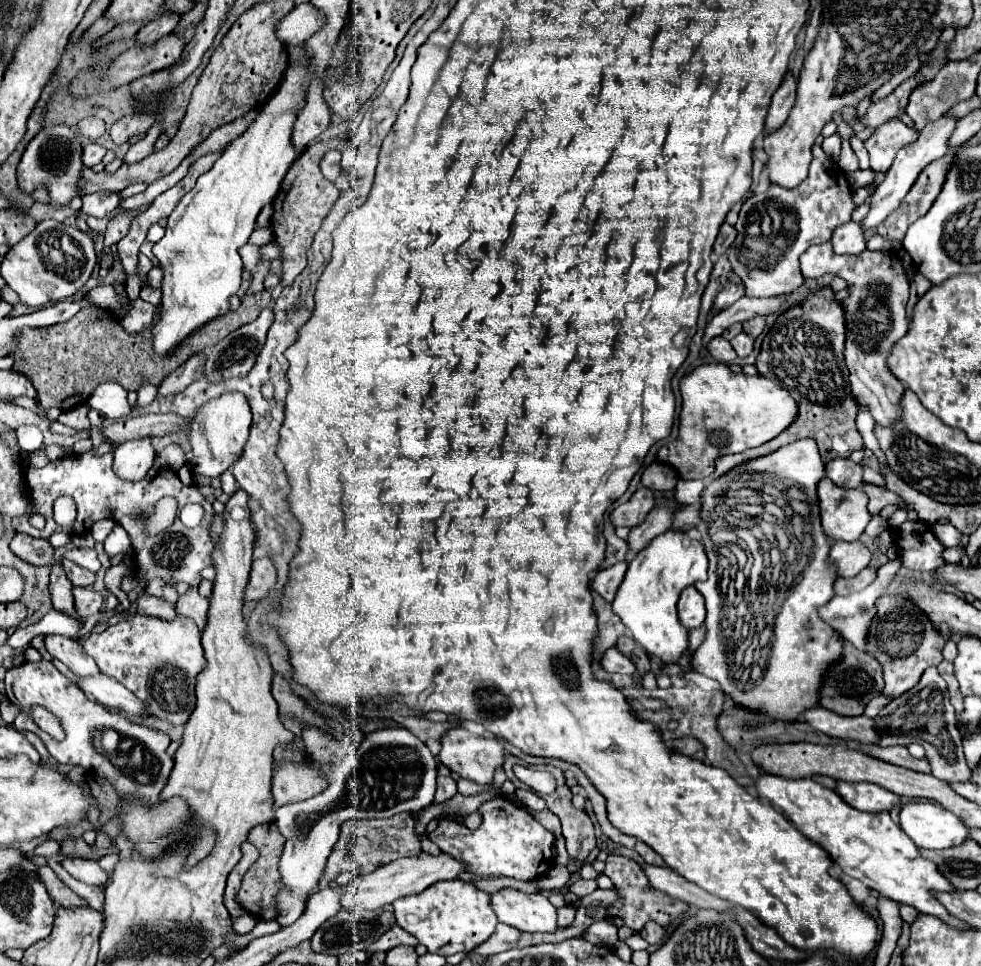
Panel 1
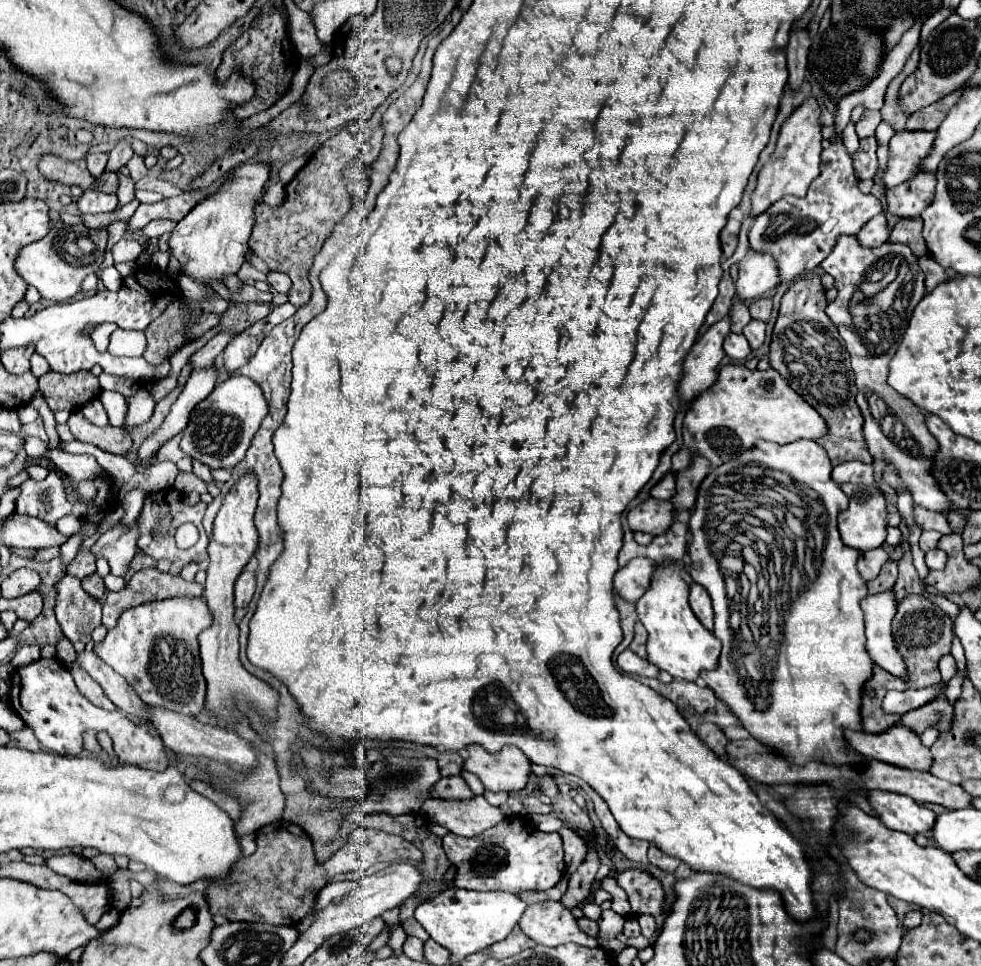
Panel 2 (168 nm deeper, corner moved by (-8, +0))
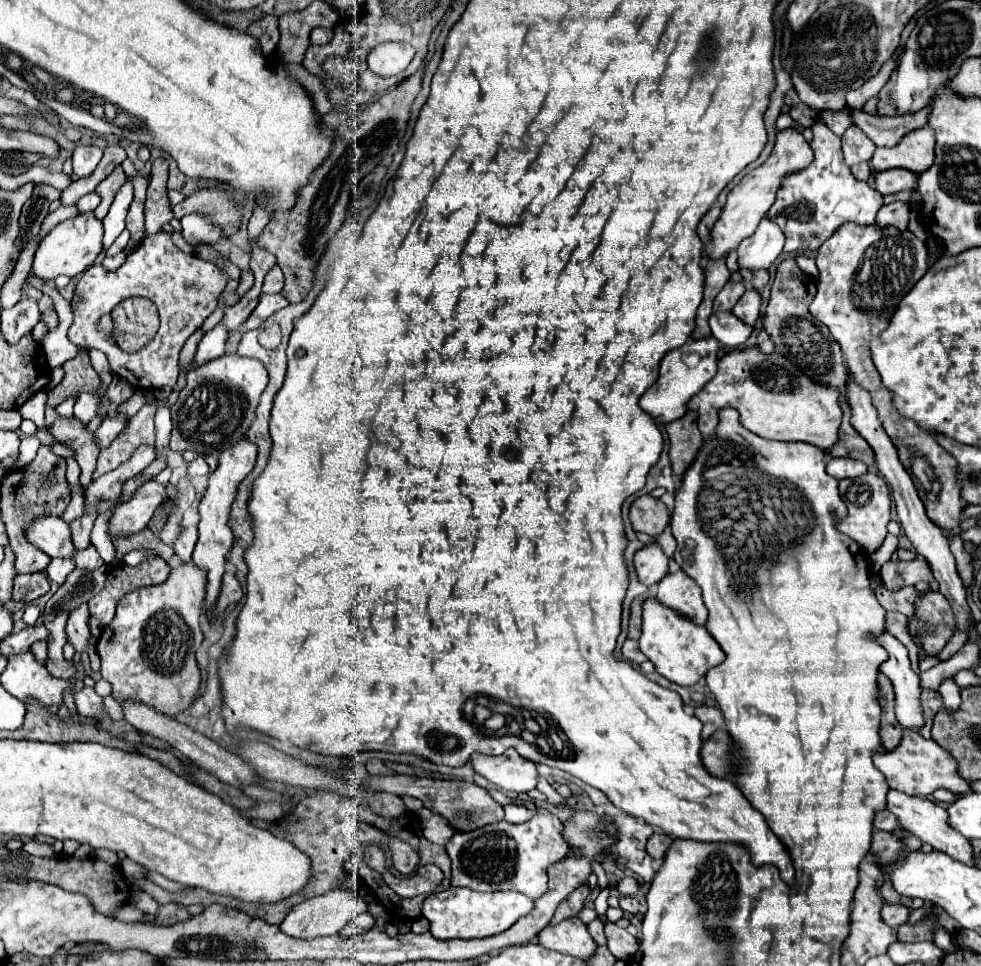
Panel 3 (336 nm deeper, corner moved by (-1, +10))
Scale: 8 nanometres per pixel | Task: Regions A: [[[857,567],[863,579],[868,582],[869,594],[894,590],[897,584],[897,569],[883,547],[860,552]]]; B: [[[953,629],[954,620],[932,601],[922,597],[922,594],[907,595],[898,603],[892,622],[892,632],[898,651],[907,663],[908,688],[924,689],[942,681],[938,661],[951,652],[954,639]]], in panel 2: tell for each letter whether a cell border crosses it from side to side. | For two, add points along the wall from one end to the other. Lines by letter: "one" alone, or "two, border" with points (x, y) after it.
A: two, border (889, 560), (882, 566), (875, 578), (868, 582)
B: one

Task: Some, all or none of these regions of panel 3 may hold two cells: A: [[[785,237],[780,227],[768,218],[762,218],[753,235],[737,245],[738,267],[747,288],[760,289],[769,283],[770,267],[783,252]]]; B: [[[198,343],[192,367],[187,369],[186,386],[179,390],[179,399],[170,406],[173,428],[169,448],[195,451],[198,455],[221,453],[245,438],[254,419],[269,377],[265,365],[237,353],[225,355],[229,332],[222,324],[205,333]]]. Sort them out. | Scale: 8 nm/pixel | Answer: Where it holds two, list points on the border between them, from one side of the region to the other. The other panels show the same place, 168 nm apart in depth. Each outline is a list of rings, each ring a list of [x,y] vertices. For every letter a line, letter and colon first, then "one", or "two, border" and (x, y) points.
A: two, border (767, 270), (742, 269), (740, 271)
B: two, border (224, 355), (217, 356), (200, 366), (193, 366)

